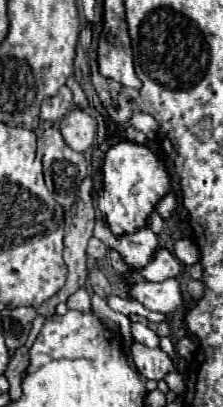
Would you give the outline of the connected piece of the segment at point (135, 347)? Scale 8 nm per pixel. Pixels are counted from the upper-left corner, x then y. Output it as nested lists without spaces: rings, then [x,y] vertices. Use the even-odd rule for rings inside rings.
[[[134,341],[132,347],[130,347],[130,351],[132,351],[132,359],[134,359],[136,369],[138,369],[146,379],[160,381],[160,379],[164,379],[164,375],[166,375],[168,371],[174,371],[172,359],[170,359],[168,353],[162,351],[160,347],[150,349],[150,347]]]

